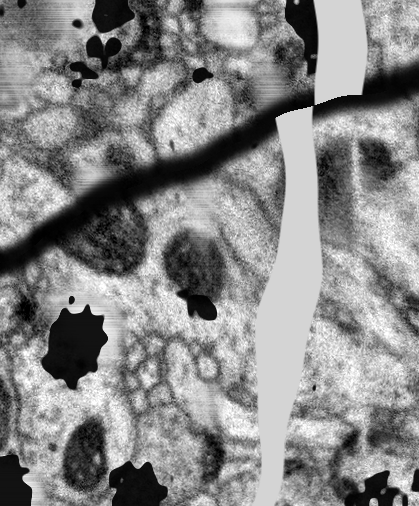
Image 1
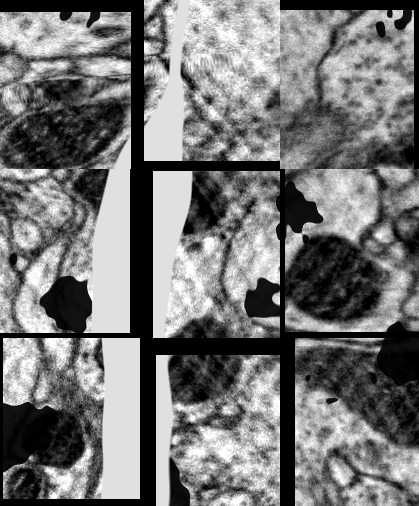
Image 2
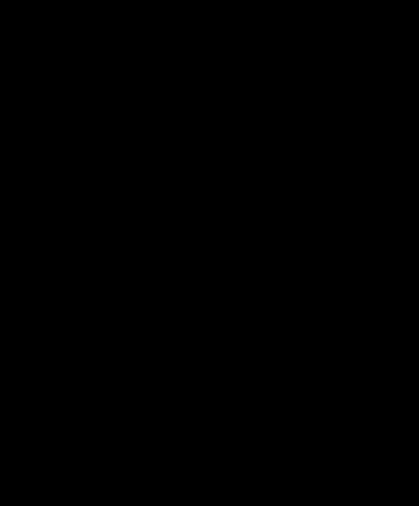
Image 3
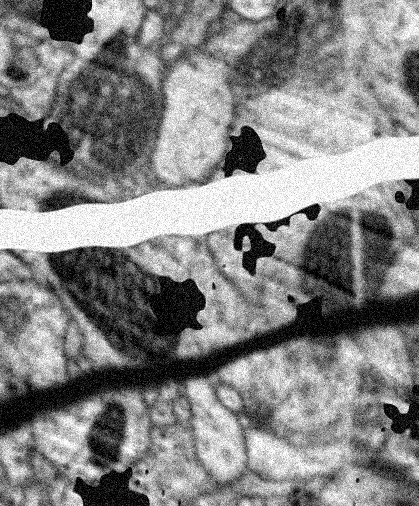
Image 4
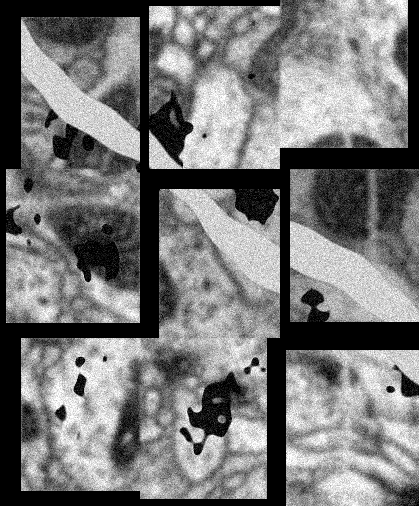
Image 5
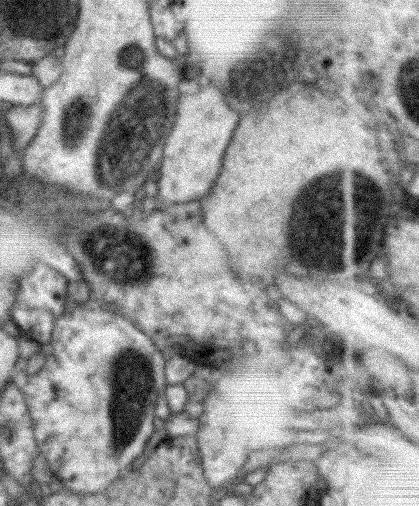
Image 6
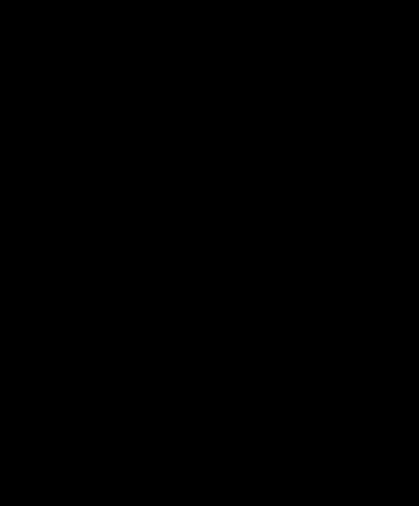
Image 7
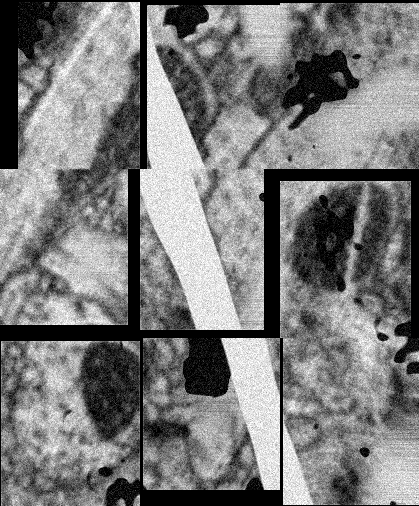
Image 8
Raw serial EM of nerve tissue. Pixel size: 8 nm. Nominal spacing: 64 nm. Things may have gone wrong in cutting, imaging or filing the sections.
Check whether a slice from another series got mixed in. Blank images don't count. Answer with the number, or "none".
2

